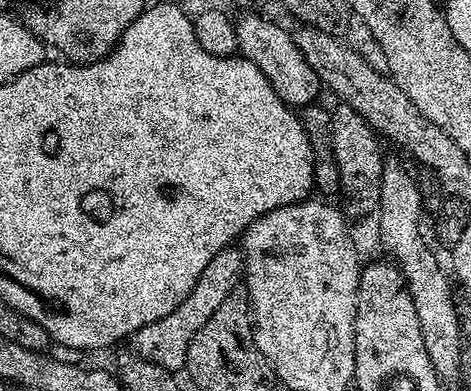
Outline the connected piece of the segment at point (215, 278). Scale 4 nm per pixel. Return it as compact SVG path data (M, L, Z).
M235 246L221 249L217 258L213 258L213 262L209 262L209 266L205 266L201 278L197 278L193 290L180 302L177 310L173 310L165 318L145 326L140 332L135 333L133 343L135 343L136 350L139 351L136 352L138 359L153 362L172 374L178 373L178 368L186 360L188 363L189 357L192 355L193 338L199 333L201 326L205 326L205 322L209 322L209 318L213 318L217 306L221 306L221 302L225 302L225 298L229 298L236 291L235 283L238 280L240 283L243 275L242 251Z

